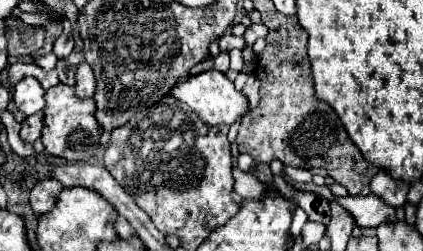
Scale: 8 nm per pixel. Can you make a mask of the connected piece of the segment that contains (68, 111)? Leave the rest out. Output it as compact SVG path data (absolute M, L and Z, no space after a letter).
M59 84L45 92L45 102L47 102L43 108L45 126L43 126L41 140L47 148L47 152L51 156L63 158L67 162L89 162L91 158L95 158L95 152L101 148L99 136L103 134L103 128L99 126L99 122L95 118L97 106L95 106L93 98L79 100L71 86Z

